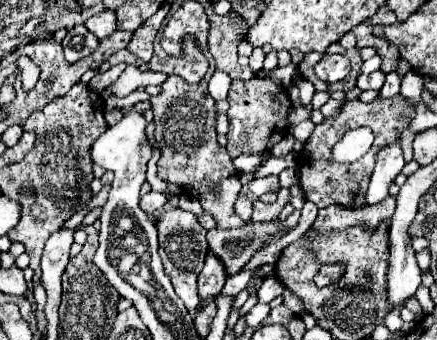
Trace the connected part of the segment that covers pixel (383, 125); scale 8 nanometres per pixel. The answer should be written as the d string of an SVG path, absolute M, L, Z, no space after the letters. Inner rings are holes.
M400 94L394 96L394 98L378 96L374 102L368 102L368 104L360 102L358 98L346 100L342 104L342 108L334 116L324 118L320 124L316 124L314 132L310 134L310 138L304 144L302 152L298 154L300 186L304 190L306 200L314 202L318 208L326 208L326 206L332 206L332 204L338 204L338 206L344 206L344 208L362 208L362 206L366 206L366 192L360 192L360 190L366 190L366 186L368 186L366 180L370 180L370 174L374 170L378 152L384 146L388 146L394 140L398 140L398 134L402 132L402 128L406 128L410 124L414 114L416 114L416 108ZM360 126L370 126L372 128L372 132L374 132L372 148L368 150L364 158L360 158L356 162L334 164L330 160L330 150L336 144L336 140L344 132L348 132L352 128L360 128Z

